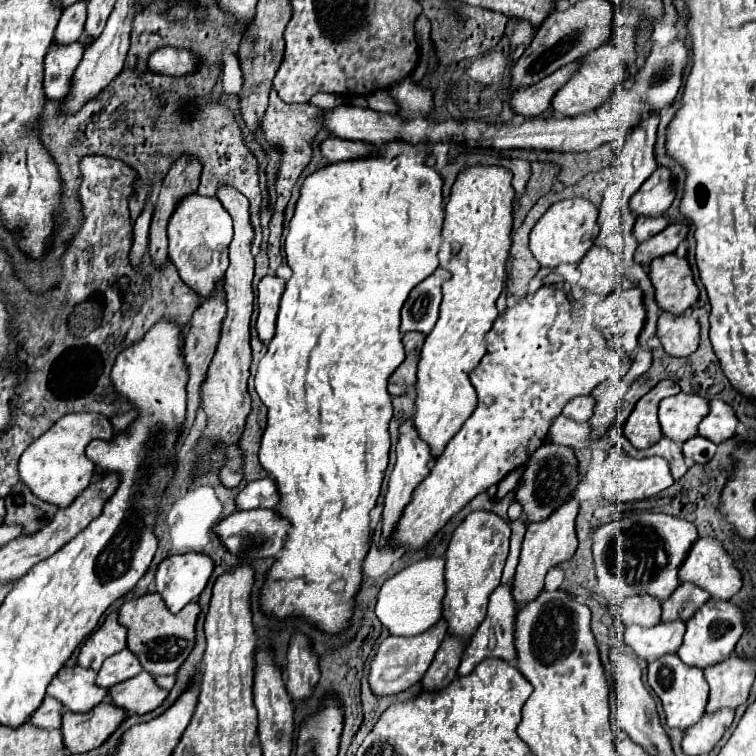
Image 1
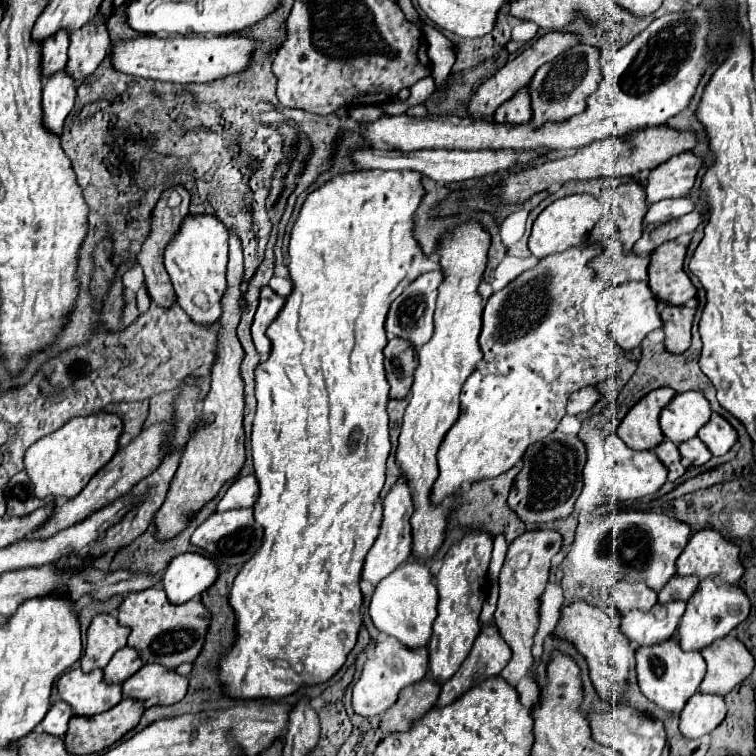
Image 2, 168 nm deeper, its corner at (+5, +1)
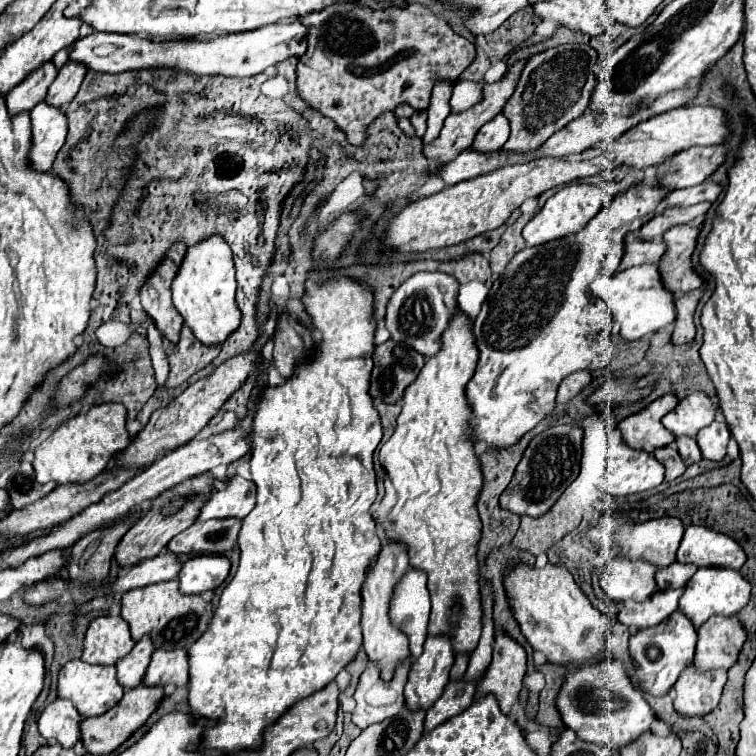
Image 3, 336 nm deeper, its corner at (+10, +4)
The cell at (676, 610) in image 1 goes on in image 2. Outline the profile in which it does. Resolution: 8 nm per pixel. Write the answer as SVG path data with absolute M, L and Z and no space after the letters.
M675 575L659 591L659 603L669 603L669 601L675 601L675 599L687 601L695 593L697 585L699 585L697 577L679 577L679 575Z

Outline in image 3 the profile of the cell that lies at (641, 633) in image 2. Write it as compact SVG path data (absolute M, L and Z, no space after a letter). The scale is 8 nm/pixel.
M662 590L646 598L646 602L624 602L618 620L634 630L656 626L678 610L680 596L682 590Z

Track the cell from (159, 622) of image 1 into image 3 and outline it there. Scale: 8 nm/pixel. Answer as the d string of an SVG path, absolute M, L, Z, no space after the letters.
M176 580L134 588L122 596L122 618L130 624L134 642L138 642L142 636L150 636L156 650L190 648L208 630L212 614L210 602L204 602L200 596L180 594Z

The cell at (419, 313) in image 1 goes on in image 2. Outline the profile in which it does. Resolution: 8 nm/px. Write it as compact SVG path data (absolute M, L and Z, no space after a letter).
M429 271L421 277L417 277L411 285L407 285L407 289L391 303L391 309L387 313L385 319L385 329L387 329L387 337L401 337L411 341L415 347L425 345L431 337L433 337L433 313L435 313L435 297L437 297L437 289L443 283L443 273L441 271Z

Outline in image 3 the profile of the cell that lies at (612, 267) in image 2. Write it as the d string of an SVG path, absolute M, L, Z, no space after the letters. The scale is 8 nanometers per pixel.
M630 232L624 242L624 256L618 270L626 270L640 264L658 264L664 250L666 250L666 244L662 238L640 240L634 232Z

